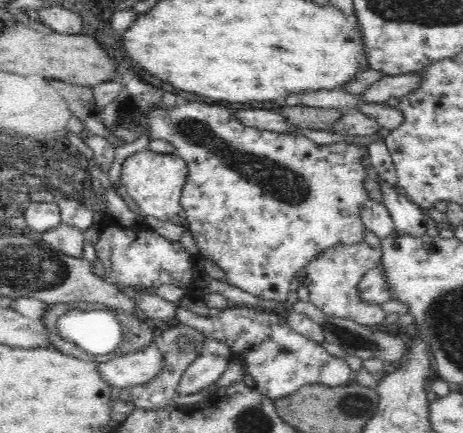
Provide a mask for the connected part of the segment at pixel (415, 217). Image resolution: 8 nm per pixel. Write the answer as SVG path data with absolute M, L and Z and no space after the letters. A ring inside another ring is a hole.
M384 177L378 178L380 184L380 192L384 197L382 203L388 208L391 218L394 221L396 230L404 230L408 234L424 234L428 228L429 218L427 217L427 211L422 210L410 198L404 194L403 190L400 190L394 183L390 183Z

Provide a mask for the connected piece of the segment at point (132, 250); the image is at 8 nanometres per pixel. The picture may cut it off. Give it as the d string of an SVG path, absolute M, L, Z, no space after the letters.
M120 224L102 230L100 239L95 243L95 253L105 267L105 279L120 288L133 287L158 287L162 284L174 284L187 293L194 280L195 268L192 257L180 242L172 243L159 234L154 236L154 252L152 256L146 254L146 238L140 238L138 230L133 227L122 227Z

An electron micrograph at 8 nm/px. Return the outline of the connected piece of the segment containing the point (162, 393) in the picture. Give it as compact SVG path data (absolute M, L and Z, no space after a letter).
M184 353L184 358L170 357L168 374L161 374L161 377L152 382L133 386L125 393L127 398L136 409L145 411L157 411L164 410L166 407L173 407L172 400L178 394L178 382L181 381L180 378L182 378L184 371L192 362L194 362L192 354Z

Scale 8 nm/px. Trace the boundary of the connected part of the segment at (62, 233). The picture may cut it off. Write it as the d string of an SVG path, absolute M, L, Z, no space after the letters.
M66 223L41 232L42 241L48 244L55 253L80 258L83 255L83 233Z

